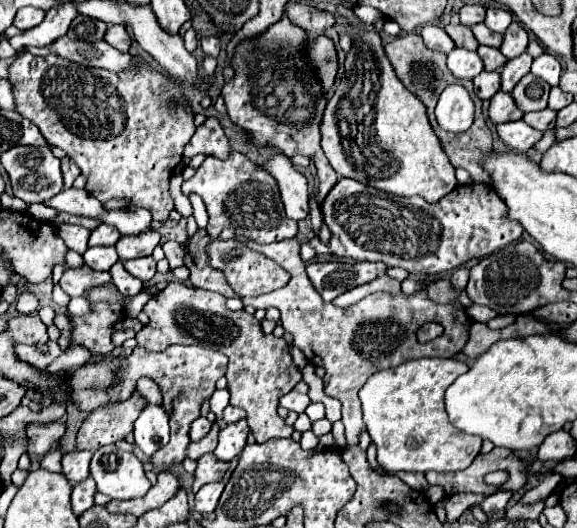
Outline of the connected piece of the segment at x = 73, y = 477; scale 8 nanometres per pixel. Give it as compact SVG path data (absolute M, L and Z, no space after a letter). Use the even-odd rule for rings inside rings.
M72 451L72 453L66 453L62 457L62 473L72 483L84 481L90 475L90 459L92 459L92 451Z

